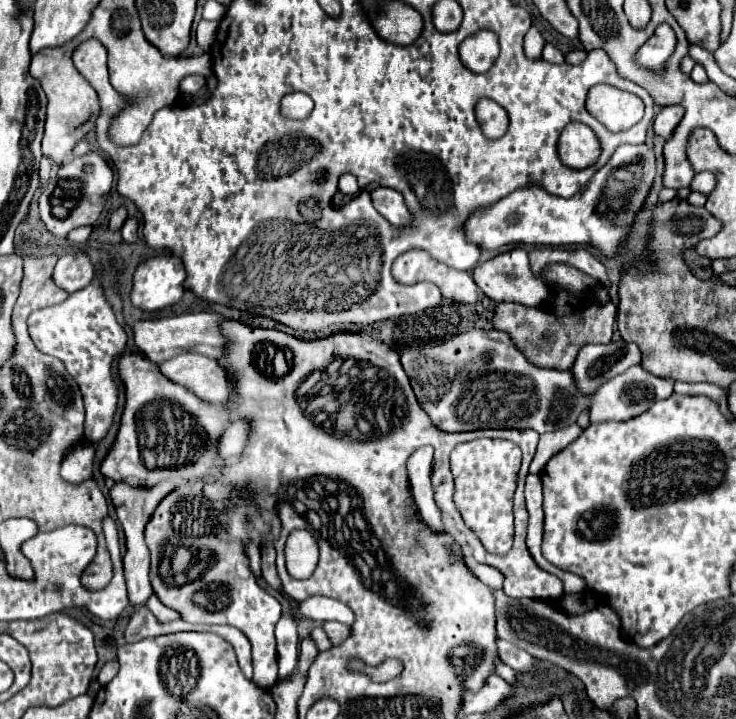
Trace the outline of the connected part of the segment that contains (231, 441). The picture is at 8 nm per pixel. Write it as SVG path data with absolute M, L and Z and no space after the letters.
M232 421L226 425L226 431L222 433L218 441L218 457L228 459L242 453L242 447L246 443L246 423L244 421Z

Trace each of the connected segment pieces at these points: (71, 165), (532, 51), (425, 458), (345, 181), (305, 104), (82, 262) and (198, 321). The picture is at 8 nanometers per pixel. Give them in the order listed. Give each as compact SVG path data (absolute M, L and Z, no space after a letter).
M88 153L64 163L56 171L56 175L48 179L38 197L40 217L46 223L48 231L54 233L56 237L66 239L72 229L80 225L94 225L104 209L106 195L110 193L112 183L114 183L114 173L100 153Z
M530 27L530 31L528 31L526 37L524 37L524 53L526 53L528 57L532 57L532 59L540 59L544 45L546 45L546 41L544 41L542 35L538 33L538 29L536 29L536 27Z
M420 447L410 455L410 461L406 467L408 467L408 479L412 485L416 503L420 507L420 515L424 517L428 527L432 527L436 533L446 535L448 531L446 531L440 511L432 499L432 487L430 487L430 463L432 463L433 454L433 447Z
M342 175L342 177L340 177L340 183L338 183L338 189L340 189L342 193L346 193L346 195L356 193L356 191L358 191L358 181L356 181L356 177L354 177L354 175Z
M288 93L286 97L282 97L280 101L280 109L284 117L290 119L306 119L306 115L310 115L314 101L306 95L306 93Z
M84 251L80 255L66 253L64 257L58 259L54 267L53 280L68 293L74 293L86 287L92 275L94 275L94 265L90 263L90 257L86 257Z
M186 313L178 317L162 317L168 321L146 319L134 323L134 343L136 347L154 363L164 363L166 359L180 355L180 353L202 353L210 359L216 359L224 351L224 337L220 335L220 323L224 321L218 313Z

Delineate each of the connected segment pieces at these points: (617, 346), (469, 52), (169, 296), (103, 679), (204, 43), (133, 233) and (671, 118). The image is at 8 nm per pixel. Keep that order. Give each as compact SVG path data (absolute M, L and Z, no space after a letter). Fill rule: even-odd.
M616 341L608 345L584 345L570 369L572 381L582 395L594 395L596 389L640 363L640 349L634 343Z
M480 31L462 41L460 59L470 71L484 73L494 65L498 51L498 37L490 31Z
M154 255L142 259L132 275L130 303L142 311L164 309L182 299L186 271L176 255Z
M108 661L108 663L100 669L100 673L98 673L98 683L100 683L100 685L110 683L110 679L112 679L116 673L118 673L118 661Z
M204 19L196 27L196 41L204 53L208 53L212 43L216 41L216 27L218 27L218 21L204 21Z
M128 219L128 221L124 223L124 227L122 227L122 237L124 237L124 241L136 243L136 241L138 241L138 227L139 223L136 223L134 219Z
M670 105L668 109L662 109L654 117L654 125L652 125L654 133L660 135L660 137L664 137L664 139L668 139L672 135L674 127L680 123L682 115L684 115L684 109L680 105Z

